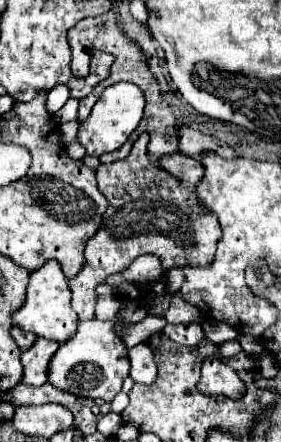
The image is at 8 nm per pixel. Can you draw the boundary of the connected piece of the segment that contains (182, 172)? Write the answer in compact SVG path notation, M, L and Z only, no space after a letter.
M183 153L161 157L159 167L169 171L173 177L177 177L185 185L197 185L203 177L203 165L193 157L185 157Z

